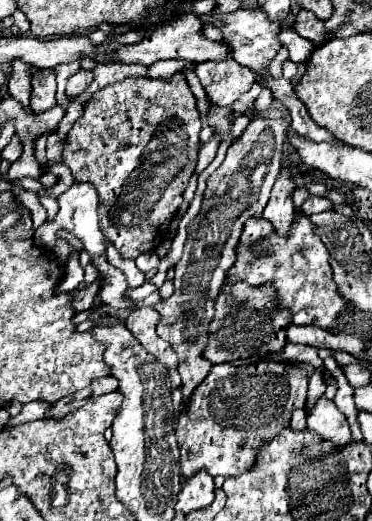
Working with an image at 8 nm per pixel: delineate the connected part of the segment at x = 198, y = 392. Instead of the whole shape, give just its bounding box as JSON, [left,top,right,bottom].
[176,362,308,478]

